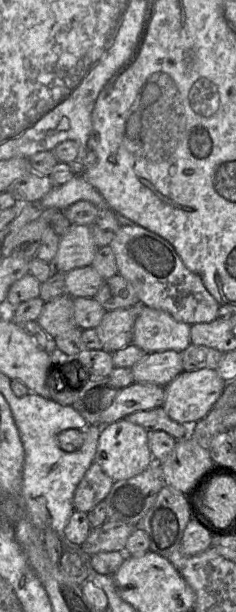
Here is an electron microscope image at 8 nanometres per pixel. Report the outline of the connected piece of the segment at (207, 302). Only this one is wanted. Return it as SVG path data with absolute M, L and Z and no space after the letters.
M137 224L121 225L109 246L116 258L118 274L131 283L140 304L164 311L175 320L189 325L217 319L219 303L200 276L185 266L167 240Z

